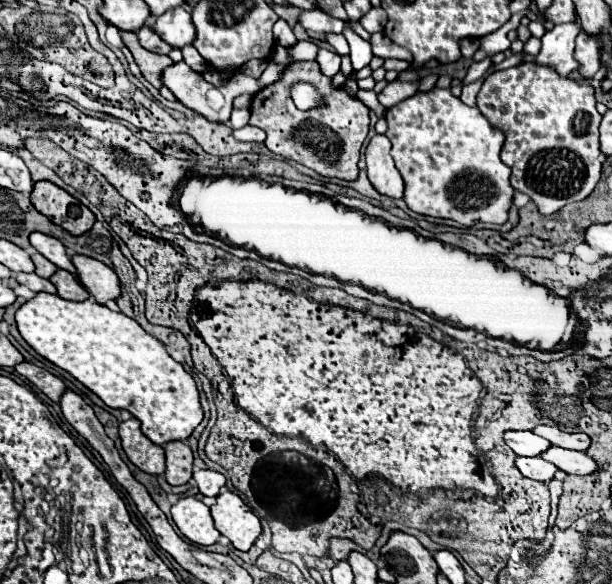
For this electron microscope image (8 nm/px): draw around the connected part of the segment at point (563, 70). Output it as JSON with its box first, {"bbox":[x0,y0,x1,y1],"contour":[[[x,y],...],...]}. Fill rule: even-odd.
{"bbox":[535,21,579,75],"contour":[[[579,21],[561,23],[555,25],[551,31],[545,31],[545,35],[541,37],[543,47],[535,61],[541,65],[557,67],[559,75],[569,75],[573,69],[579,67],[579,61],[575,59],[575,37],[579,33]]]}

